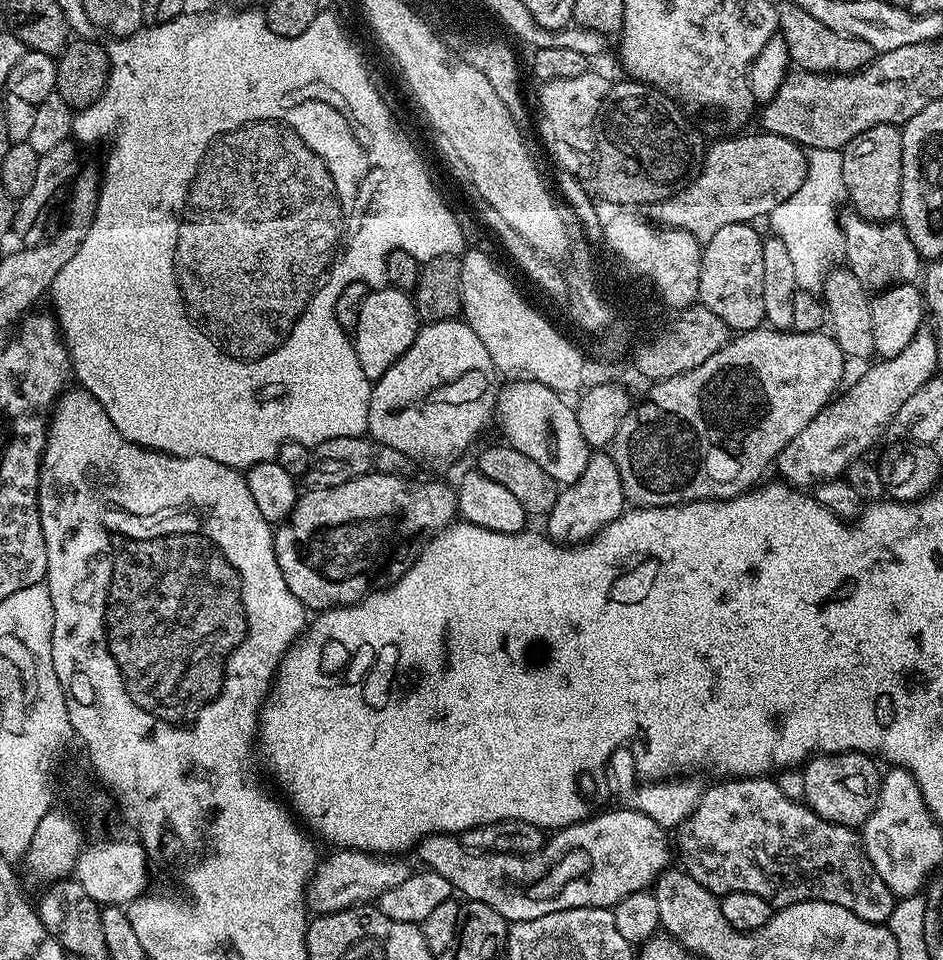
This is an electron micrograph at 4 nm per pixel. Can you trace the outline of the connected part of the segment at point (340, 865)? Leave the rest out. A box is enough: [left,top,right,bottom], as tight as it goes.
[306,848,414,916]

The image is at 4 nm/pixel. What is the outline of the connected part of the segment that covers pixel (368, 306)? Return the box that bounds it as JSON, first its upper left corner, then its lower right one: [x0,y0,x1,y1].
[352,286,420,381]

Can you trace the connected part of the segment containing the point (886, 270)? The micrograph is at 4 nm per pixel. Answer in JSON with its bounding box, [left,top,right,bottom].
[842,214,922,290]

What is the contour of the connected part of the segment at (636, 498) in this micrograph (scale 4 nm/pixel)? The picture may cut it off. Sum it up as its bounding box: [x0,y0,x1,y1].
[610,326,846,508]

